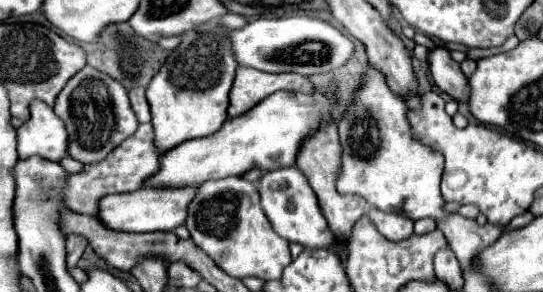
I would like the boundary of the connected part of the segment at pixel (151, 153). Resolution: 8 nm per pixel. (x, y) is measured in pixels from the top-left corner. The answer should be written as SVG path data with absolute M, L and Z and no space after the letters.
M140 124L138 130L124 140L124 144L116 146L104 160L86 164L82 172L70 174L66 178L66 186L62 188L62 202L70 210L76 210L80 214L92 214L98 212L98 200L104 194L116 194L116 192L132 192L142 186L142 182L160 168L158 164L158 150L154 146L154 128L152 124Z

